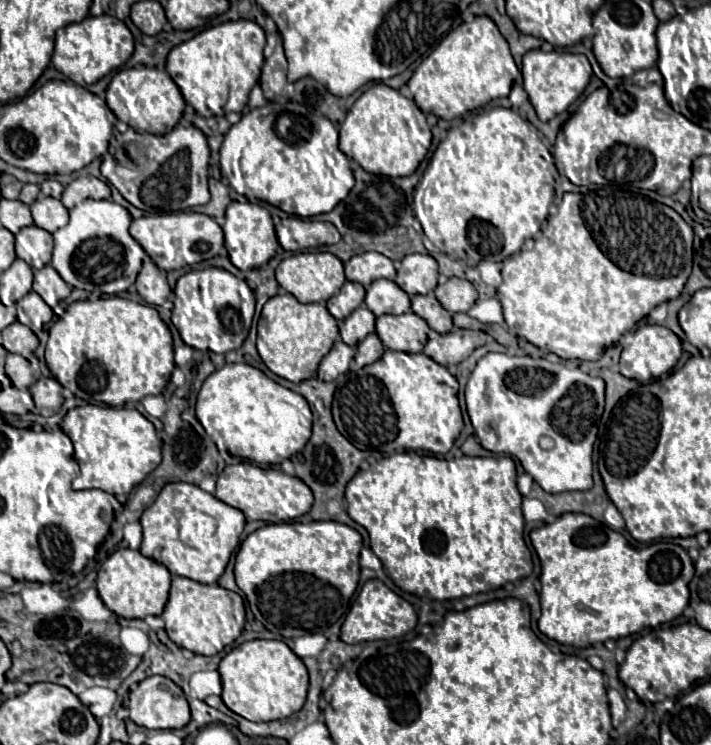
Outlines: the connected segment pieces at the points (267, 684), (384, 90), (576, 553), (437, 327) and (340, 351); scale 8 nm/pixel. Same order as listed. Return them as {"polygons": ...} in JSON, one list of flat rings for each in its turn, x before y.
{"polygons":[[[254,639,234,647,220,661,222,699,226,707,248,721,286,719,302,709,308,693,308,669,282,641]],[[378,83,364,91,348,111,340,127,340,149,360,163,362,169,374,175,404,177,412,175,426,157,432,143,432,133,424,113,416,103,396,89]],[[564,513,556,517,554,523,534,529,530,541,542,565,542,617,538,629,562,645,584,649,606,639,620,639,638,633,646,627,660,627,662,623,680,617,688,605,688,583,694,577,694,563,686,549,676,543,658,541,638,549,632,547,622,533,584,513]],[[418,295,412,297,412,311,420,315,434,331,448,333,452,325,452,315,438,303,434,295]],[[338,339,332,347,332,351,322,359,318,367,318,379,322,381,334,381,338,375,346,373,350,367,350,361,354,357,354,347,346,345,342,339]]]}

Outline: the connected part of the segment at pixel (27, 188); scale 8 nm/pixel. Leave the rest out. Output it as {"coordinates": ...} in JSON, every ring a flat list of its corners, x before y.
{"coordinates":[[24,185,22,187,22,193,20,193,20,201,22,203,26,203,26,205,30,205,36,197,38,197,38,193,40,193,40,187,38,185]]}

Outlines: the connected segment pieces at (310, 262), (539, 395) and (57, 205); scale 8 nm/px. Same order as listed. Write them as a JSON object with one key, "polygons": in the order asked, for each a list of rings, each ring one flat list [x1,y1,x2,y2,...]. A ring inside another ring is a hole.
{"polygons":[[[322,251,294,253,292,257,286,257,276,269,276,279,280,287,292,293,300,303,324,303,330,297,334,297,346,281,342,261,332,253,322,253]],[[488,353,470,373,466,385,466,409,480,445,492,453,520,459,524,471,546,493,592,489,592,449,598,437,600,415,604,411,604,381,600,377,590,377,578,367,566,367,564,363,532,359,530,355,512,357,506,353],[542,437,550,437,554,447,542,449]],[[40,195,32,205,30,205,34,225,54,233,56,229,64,227,68,223,68,209,62,205,60,199]]]}

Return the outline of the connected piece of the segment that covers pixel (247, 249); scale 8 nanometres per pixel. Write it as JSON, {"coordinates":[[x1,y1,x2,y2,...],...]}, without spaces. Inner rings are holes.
{"coordinates":[[238,201,230,203,230,207,226,209,226,223,222,229,224,229,224,245,228,249,228,255,240,271,262,267,274,257,278,249,274,223,270,211,263,204,238,203]]}

